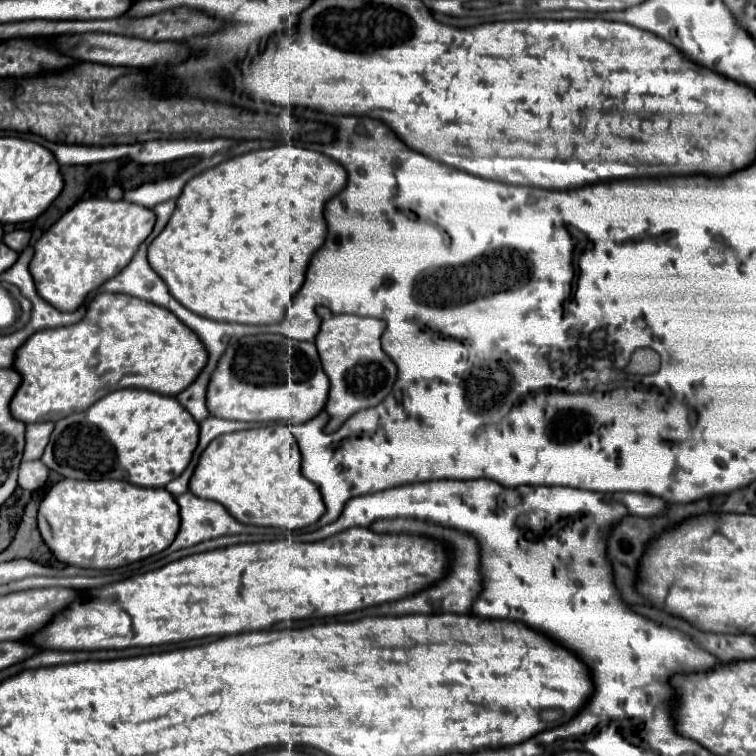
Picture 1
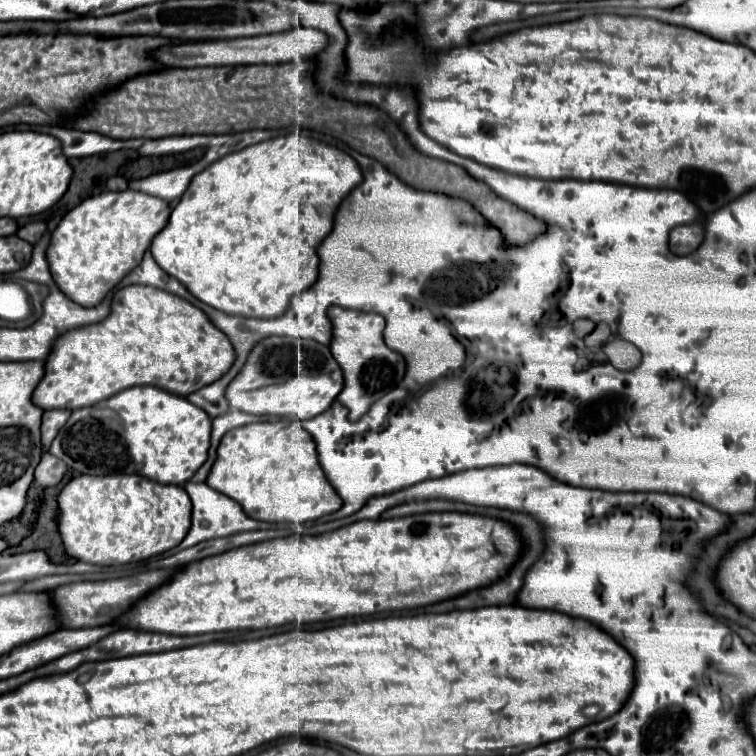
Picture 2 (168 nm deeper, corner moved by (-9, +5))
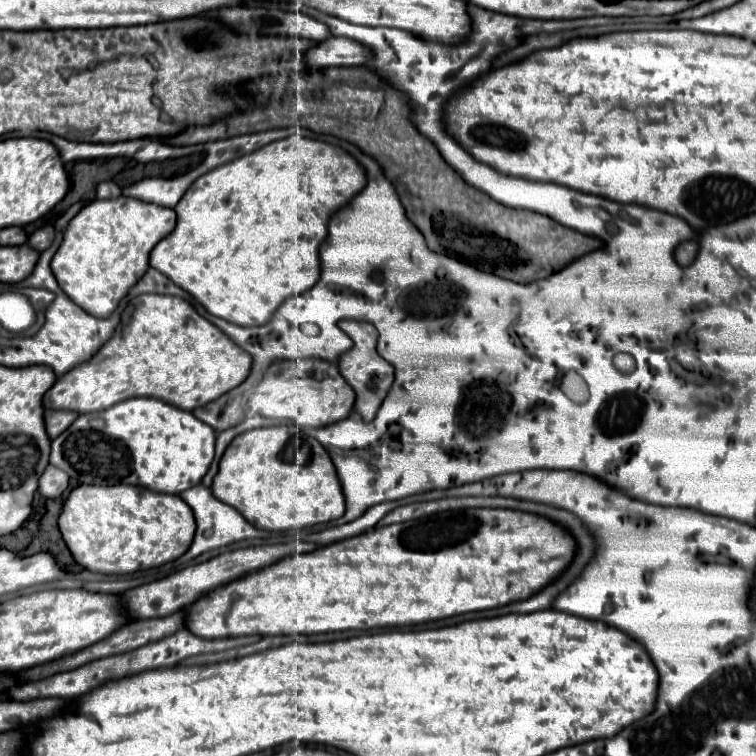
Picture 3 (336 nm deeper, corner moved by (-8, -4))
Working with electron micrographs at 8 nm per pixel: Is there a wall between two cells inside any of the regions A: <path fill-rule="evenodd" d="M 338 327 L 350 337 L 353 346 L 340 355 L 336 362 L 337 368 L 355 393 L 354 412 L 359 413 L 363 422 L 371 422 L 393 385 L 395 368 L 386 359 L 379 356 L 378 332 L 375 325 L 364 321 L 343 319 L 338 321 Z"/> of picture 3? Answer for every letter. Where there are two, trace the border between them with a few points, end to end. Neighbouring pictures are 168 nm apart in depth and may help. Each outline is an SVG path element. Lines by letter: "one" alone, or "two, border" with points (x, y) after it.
A: one

